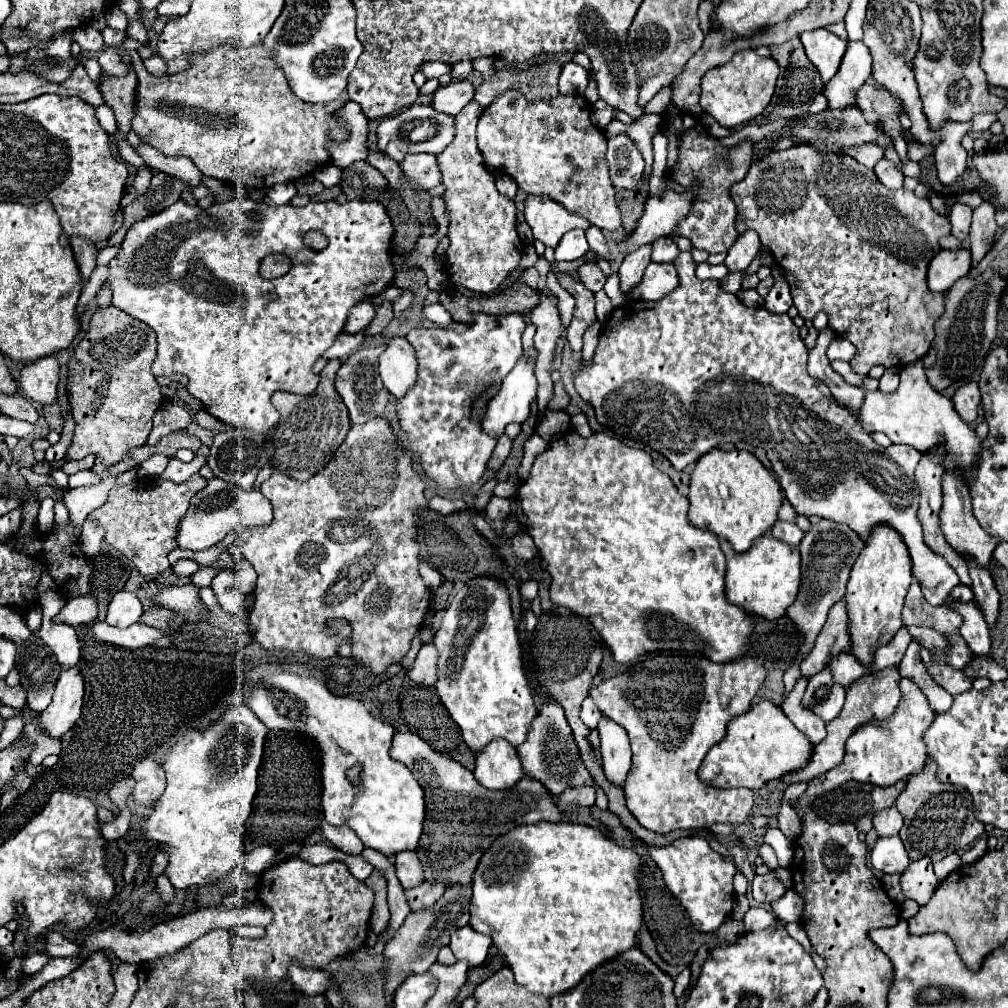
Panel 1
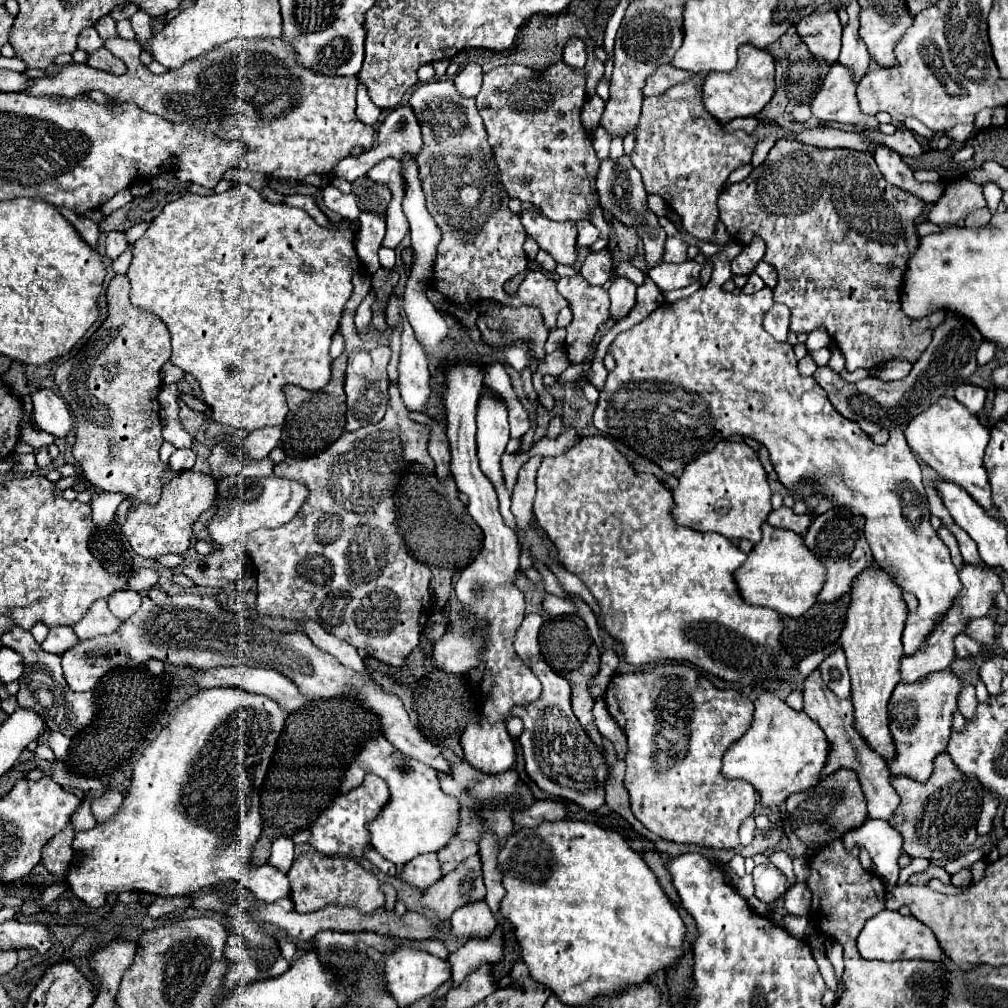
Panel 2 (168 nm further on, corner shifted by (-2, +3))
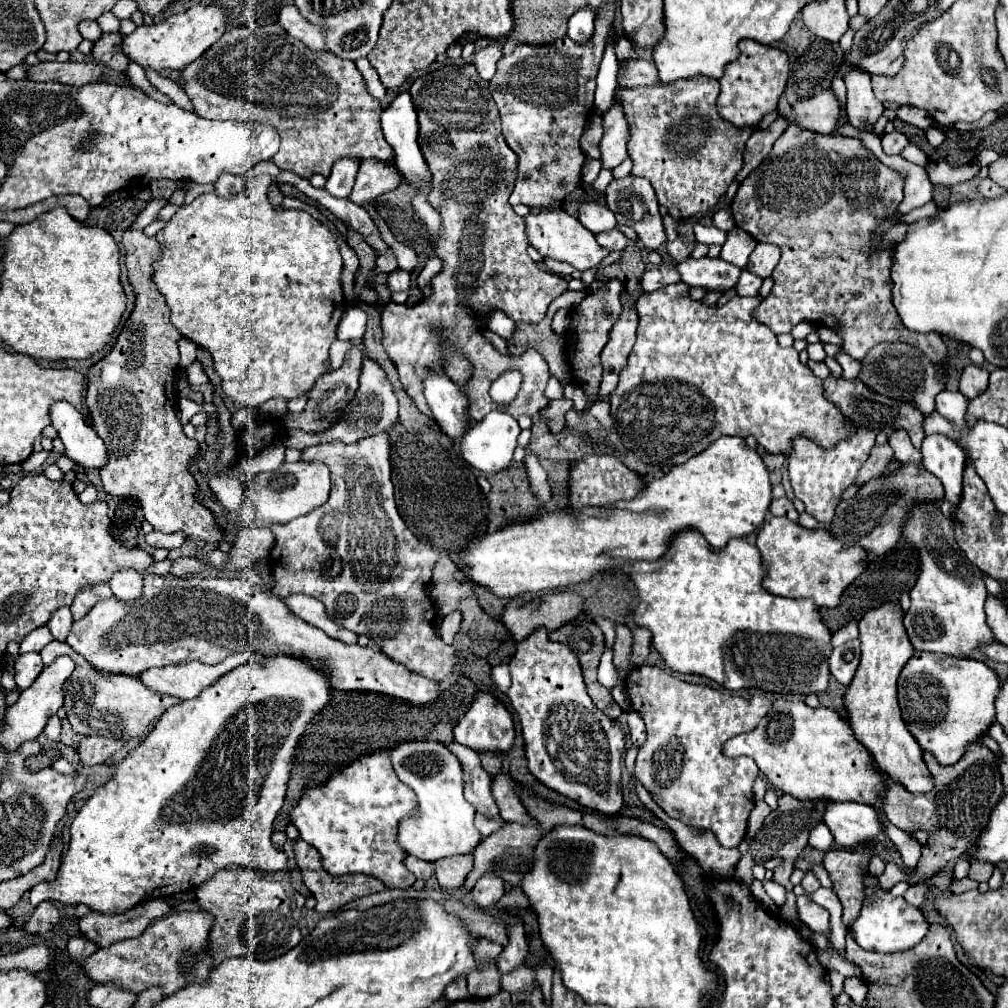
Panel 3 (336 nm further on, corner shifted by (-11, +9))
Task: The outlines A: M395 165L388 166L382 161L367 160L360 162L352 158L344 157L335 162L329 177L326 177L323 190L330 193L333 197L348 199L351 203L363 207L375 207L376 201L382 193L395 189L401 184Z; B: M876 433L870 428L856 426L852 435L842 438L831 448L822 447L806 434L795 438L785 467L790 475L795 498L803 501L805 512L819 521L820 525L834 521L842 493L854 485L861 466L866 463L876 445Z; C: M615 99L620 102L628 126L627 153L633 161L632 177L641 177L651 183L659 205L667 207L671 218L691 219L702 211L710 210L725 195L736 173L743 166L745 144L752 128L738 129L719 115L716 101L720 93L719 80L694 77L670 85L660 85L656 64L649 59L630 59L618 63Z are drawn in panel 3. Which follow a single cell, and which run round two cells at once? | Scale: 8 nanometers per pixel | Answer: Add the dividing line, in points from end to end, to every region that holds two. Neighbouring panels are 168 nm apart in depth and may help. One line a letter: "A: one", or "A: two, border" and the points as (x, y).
A: two, border (360, 162), (354, 180), (348, 198)
B: one
C: two, border (659, 84), (639, 86), (619, 87)

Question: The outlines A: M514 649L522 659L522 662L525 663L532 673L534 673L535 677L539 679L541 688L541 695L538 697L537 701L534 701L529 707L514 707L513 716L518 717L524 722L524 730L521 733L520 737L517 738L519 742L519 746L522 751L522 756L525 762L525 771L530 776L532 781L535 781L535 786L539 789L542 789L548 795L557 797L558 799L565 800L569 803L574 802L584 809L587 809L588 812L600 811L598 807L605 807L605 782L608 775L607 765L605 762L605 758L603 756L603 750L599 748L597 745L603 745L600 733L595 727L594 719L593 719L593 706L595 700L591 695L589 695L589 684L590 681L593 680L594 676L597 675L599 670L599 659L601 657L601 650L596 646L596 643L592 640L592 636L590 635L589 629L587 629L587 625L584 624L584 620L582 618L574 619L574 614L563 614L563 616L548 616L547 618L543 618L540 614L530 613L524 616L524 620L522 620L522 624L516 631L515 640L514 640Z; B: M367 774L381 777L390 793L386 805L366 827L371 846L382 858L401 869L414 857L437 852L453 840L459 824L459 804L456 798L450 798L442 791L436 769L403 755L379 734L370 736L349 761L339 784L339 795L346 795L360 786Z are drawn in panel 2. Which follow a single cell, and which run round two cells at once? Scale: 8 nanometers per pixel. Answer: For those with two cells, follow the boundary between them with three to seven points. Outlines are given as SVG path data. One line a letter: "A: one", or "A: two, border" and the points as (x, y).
A: two, border (544, 619), (538, 631), (540, 654), (543, 660), (569, 684), (571, 710), (596, 746)
B: one

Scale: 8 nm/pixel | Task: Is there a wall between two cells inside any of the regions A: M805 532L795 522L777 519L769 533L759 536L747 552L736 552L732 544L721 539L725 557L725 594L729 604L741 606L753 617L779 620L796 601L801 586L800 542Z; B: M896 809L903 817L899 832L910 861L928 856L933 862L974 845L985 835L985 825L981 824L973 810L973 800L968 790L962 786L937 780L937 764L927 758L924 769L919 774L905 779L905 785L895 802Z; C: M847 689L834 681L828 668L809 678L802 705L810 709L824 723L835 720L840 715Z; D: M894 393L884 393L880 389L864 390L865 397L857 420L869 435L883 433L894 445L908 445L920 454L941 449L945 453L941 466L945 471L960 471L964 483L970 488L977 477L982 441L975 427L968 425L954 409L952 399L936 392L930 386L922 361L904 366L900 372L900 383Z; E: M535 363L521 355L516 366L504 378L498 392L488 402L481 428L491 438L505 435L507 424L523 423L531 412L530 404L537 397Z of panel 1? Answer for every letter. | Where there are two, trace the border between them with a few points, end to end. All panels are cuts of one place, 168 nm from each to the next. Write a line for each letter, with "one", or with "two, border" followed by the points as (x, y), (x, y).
A: two, border (768, 533), (790, 545), (798, 547)
B: one
C: one
D: one
E: one

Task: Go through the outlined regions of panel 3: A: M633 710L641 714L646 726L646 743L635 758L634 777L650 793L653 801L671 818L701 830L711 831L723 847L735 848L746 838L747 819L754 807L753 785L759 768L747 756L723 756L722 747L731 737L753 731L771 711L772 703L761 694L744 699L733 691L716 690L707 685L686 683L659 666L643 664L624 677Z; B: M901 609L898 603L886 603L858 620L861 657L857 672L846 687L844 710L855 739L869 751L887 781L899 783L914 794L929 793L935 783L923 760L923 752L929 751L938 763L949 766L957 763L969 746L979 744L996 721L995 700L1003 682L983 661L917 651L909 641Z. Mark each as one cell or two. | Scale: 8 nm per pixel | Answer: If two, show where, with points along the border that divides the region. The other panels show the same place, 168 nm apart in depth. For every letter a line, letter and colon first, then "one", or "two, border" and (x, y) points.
A: one
B: two, border (916, 650), (898, 674), (897, 704), (906, 729), (923, 751)

